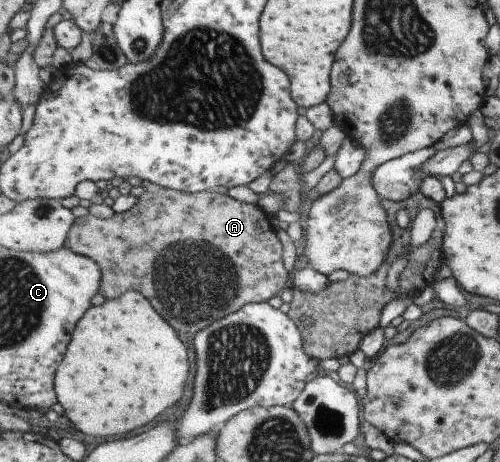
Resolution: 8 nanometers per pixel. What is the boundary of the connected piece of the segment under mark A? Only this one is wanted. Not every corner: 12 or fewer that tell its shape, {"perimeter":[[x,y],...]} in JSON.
{"perimeter":[[144,191],[65,244],[199,333],[292,284],[271,216]]}

